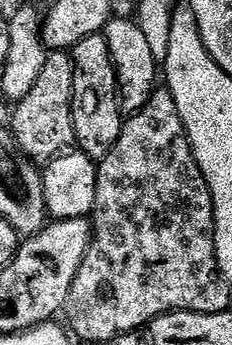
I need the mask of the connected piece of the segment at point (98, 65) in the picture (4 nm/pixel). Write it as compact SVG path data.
M104 35L83 38L71 50L73 57L73 129L76 147L94 162L100 162L115 146L121 133L123 113L117 90L117 75L111 62L111 50Z

